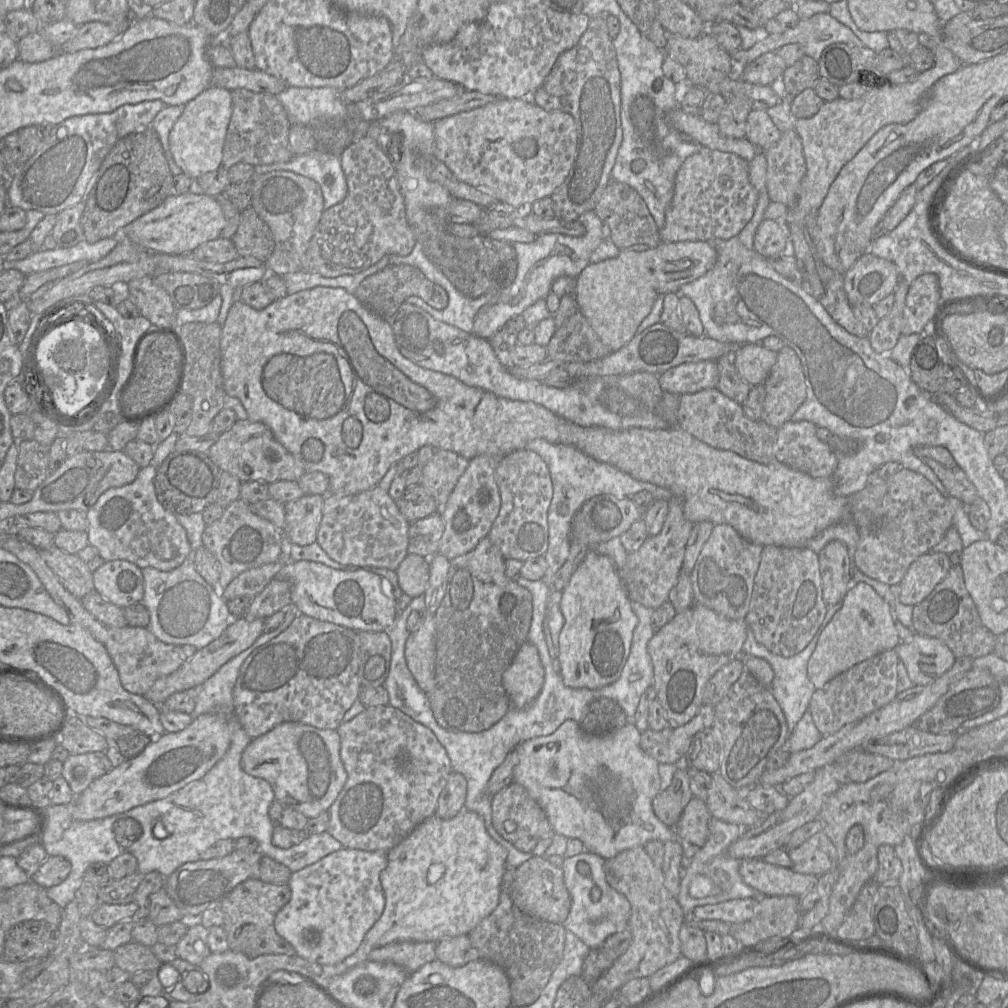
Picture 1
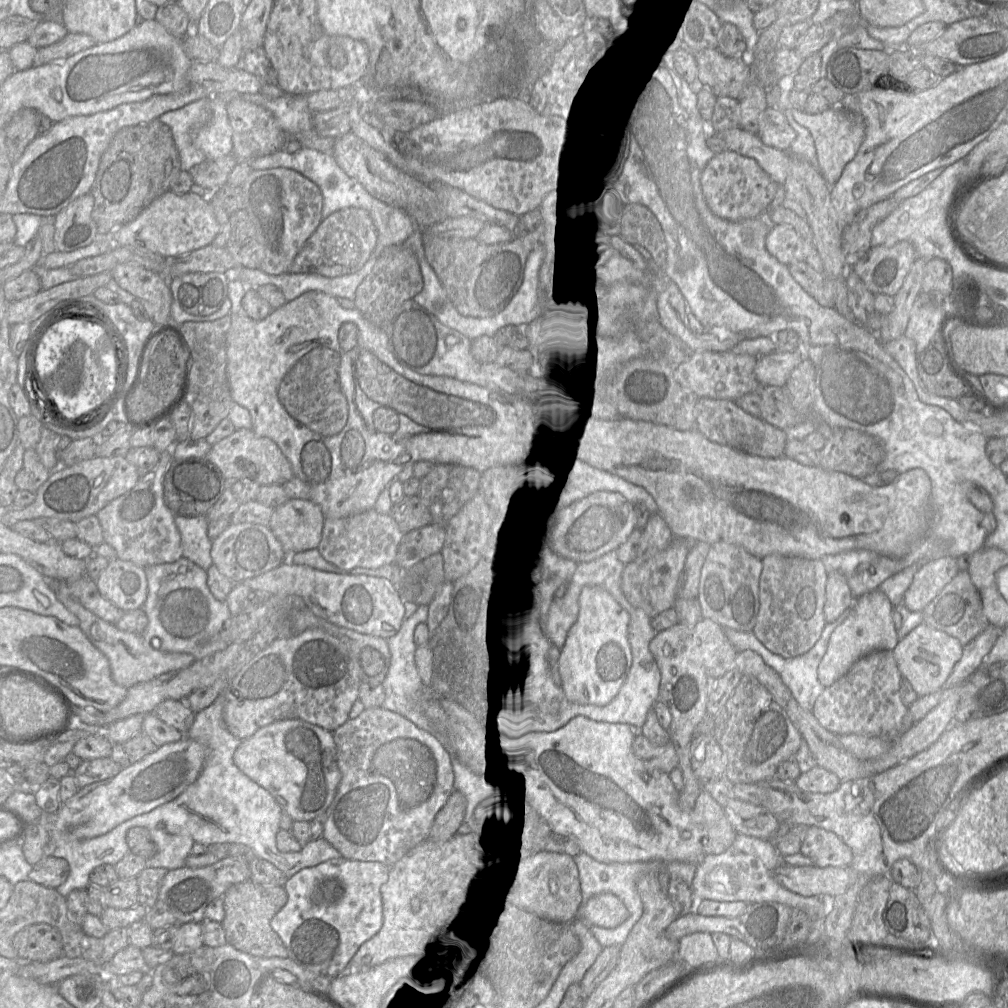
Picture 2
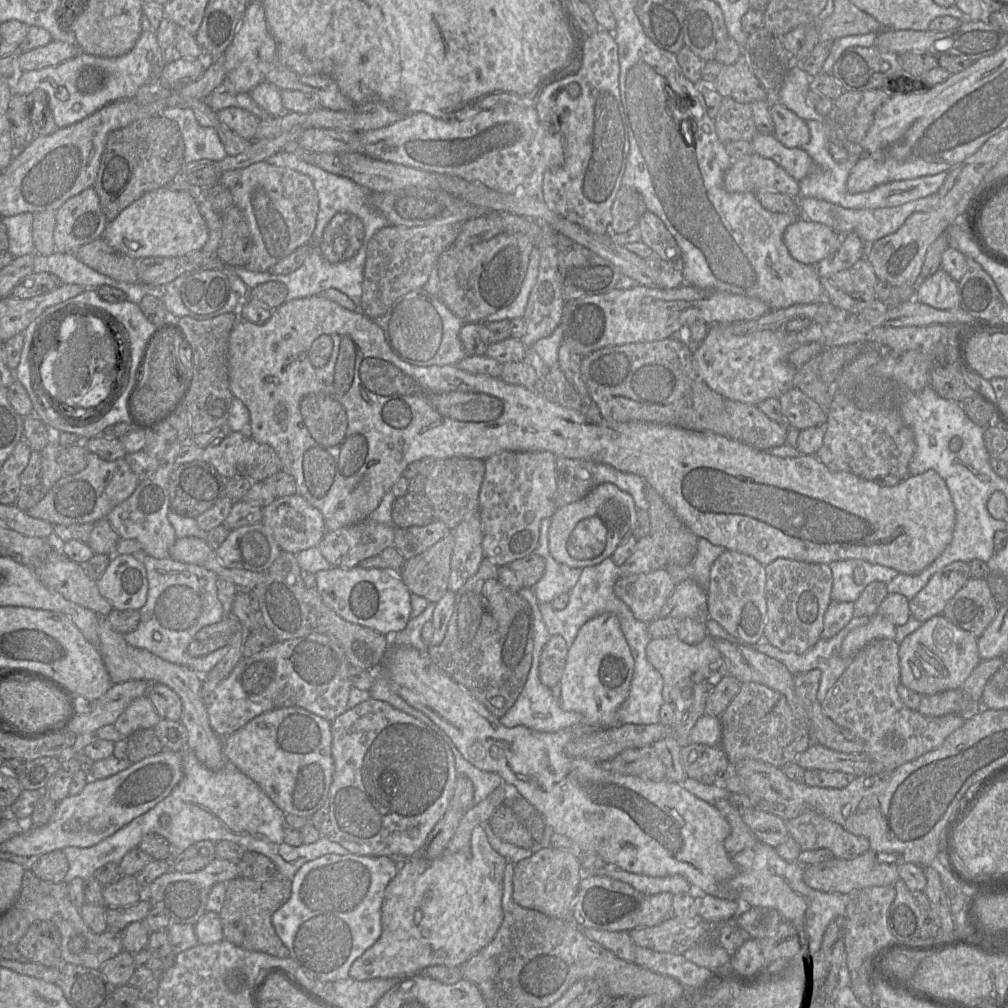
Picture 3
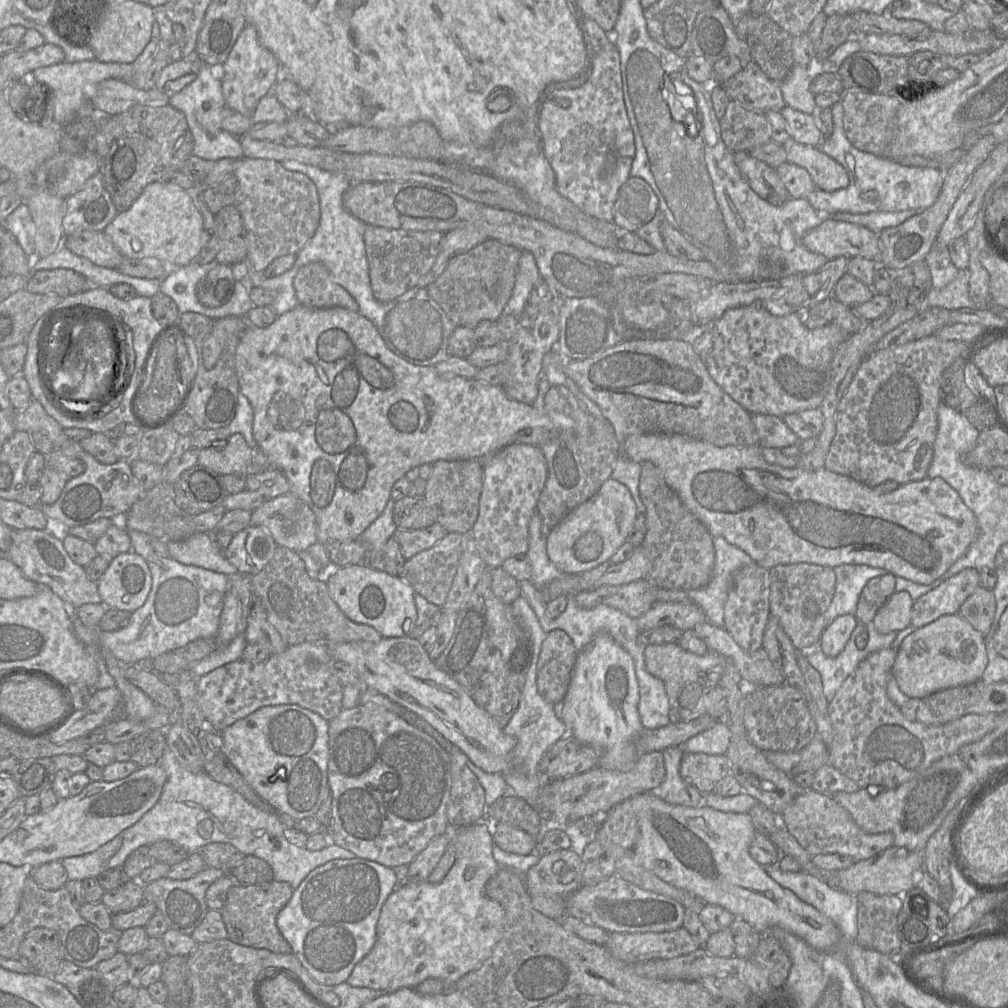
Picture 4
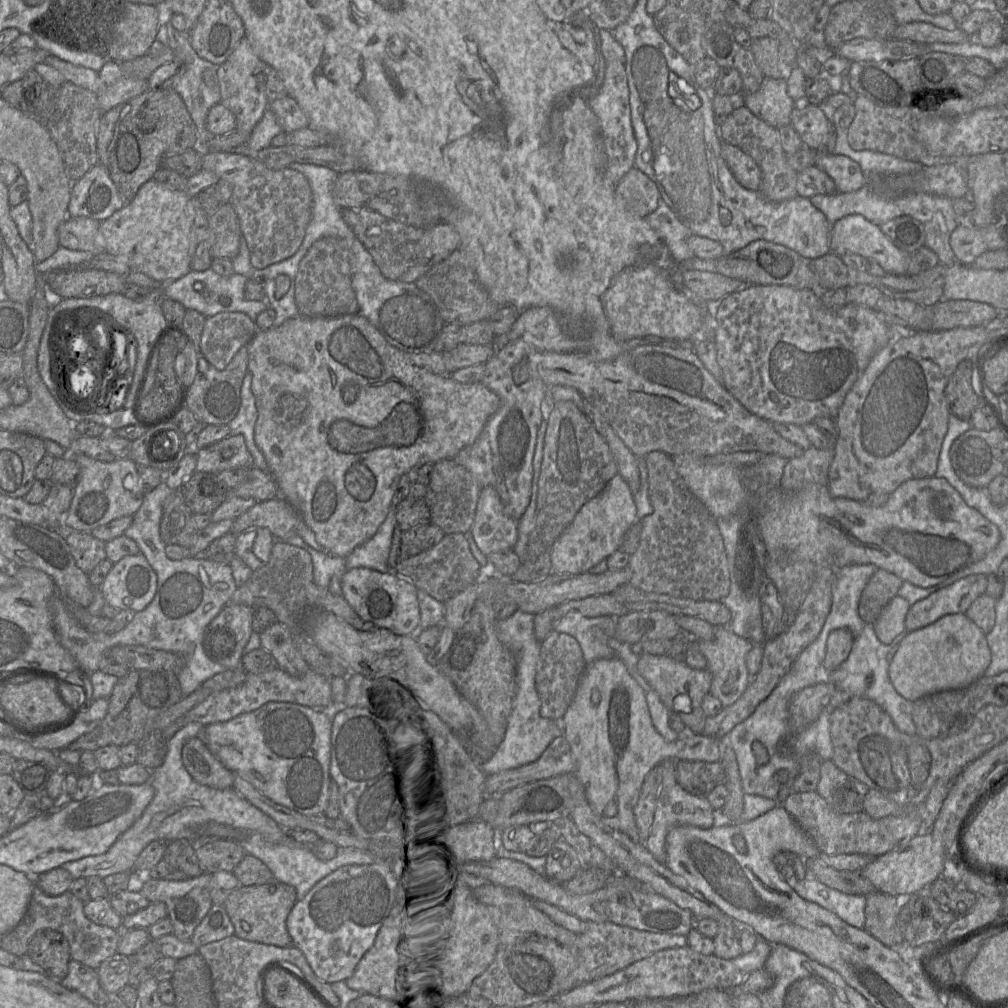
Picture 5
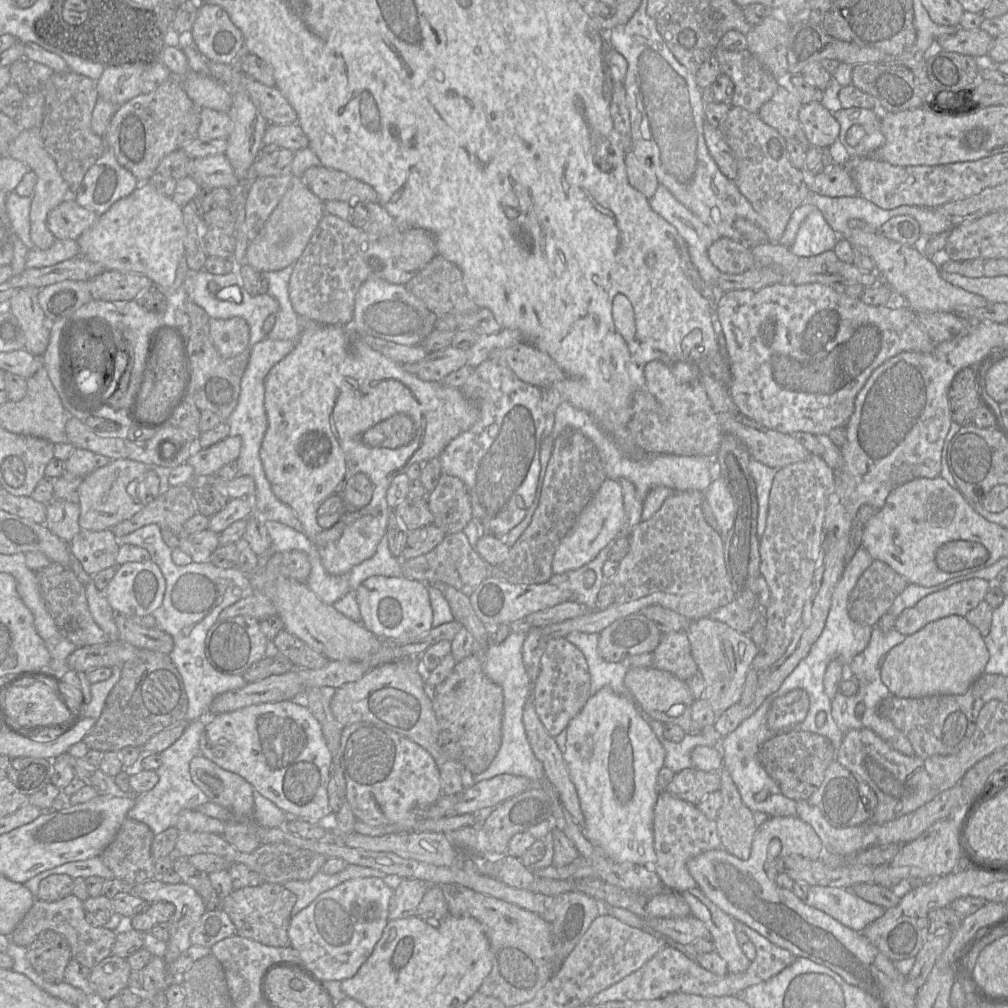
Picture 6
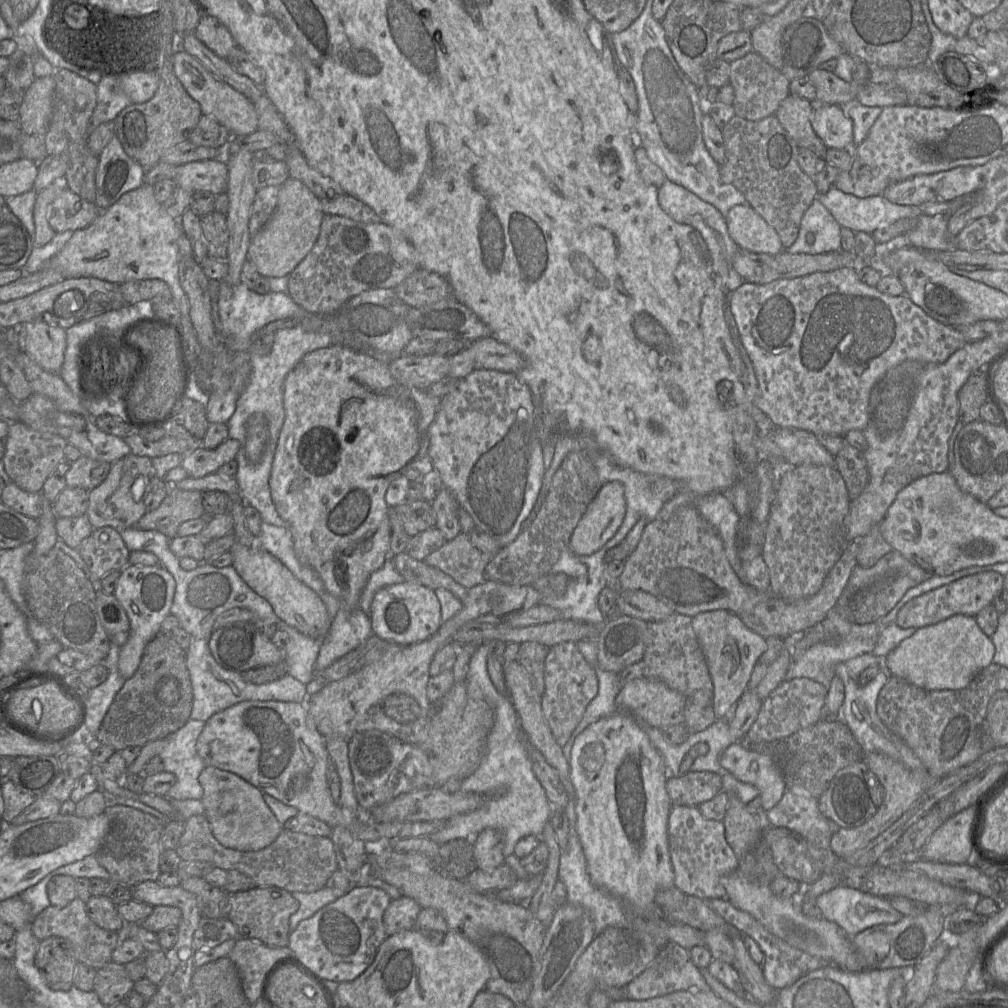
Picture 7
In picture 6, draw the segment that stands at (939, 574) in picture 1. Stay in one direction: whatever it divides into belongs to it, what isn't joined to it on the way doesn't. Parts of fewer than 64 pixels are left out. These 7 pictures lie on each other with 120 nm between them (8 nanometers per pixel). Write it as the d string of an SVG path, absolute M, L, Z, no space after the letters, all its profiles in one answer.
M971 578L959 581L944 589L926 595L920 599L914 606L904 609L896 618L894 628L898 632L908 636L928 623L938 619L958 615L963 616L975 608L981 601L985 599L985 595L989 589L990 582L982 578Z

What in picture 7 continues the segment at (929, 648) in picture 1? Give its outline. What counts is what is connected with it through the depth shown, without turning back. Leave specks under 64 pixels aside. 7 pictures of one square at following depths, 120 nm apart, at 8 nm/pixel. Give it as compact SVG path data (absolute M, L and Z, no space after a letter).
M957 614L918 628L882 659L882 666L890 676L927 691L961 690L993 663L994 654L991 638L981 630L975 617Z

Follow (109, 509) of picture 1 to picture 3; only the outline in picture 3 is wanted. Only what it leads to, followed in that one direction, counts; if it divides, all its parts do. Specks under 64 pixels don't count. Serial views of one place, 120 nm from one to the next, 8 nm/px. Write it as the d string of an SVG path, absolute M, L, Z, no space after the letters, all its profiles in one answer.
M175 441L160 460L155 473L151 477L139 481L134 492L114 507L105 517L117 532L120 539L136 540L141 544L143 552L157 559L169 558L170 548L177 539L175 531L168 521L168 511L170 509L168 479L174 469L174 461L181 447L182 443Z

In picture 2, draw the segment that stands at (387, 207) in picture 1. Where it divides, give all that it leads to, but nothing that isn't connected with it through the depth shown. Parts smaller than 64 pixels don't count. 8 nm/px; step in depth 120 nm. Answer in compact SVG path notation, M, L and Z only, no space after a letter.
M358 207L337 210L323 219L294 258L289 273L316 273L337 277L357 272L377 243L377 230L370 214Z

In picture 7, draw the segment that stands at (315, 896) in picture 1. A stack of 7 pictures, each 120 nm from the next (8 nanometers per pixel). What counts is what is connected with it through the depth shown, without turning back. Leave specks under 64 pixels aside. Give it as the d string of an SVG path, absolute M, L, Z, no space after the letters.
M354 887L312 917L301 921L289 936L288 949L328 981L353 981L372 964L380 945L388 937L383 916L391 901L382 889Z

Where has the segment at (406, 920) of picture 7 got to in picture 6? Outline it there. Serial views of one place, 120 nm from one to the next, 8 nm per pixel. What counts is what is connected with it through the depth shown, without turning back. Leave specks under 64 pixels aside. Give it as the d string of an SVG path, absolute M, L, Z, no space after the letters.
M402 879L389 904L389 921L416 915L417 908L430 884L419 879Z

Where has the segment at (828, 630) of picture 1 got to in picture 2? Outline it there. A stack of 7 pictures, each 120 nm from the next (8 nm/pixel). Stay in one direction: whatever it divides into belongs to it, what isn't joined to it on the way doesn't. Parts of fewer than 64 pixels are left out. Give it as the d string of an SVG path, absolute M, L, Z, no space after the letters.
M874 590L855 598L850 614L832 632L827 651L818 666L819 682L826 688L848 673L862 656L876 650L893 650L900 641L893 620L894 606L880 590Z

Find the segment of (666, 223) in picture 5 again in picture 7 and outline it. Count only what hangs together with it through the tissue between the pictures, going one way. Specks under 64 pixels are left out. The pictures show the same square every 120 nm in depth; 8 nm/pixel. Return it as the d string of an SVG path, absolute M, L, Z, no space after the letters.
M669 180L658 188L658 203L674 221L692 226L704 239L713 262L713 269L722 278L724 289L729 293L744 281L733 269L732 260L740 247L731 239L725 217L713 205L701 200L684 187Z

